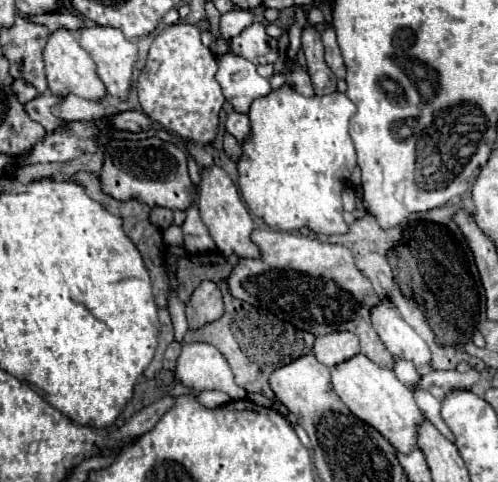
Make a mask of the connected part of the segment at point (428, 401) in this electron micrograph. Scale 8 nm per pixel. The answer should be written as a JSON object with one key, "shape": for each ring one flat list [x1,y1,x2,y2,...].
{"shape":[[415,391,415,401,419,405,419,409,425,413,425,417,437,427,437,431,447,437,449,441,453,441,453,433,449,431,449,427,443,423,441,415,439,415,439,409,441,409,441,403,427,391]]}

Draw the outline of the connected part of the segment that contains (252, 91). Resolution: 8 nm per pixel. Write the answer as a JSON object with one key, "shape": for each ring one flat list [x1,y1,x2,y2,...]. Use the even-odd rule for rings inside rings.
{"shape":[[229,51,217,55,217,65,217,83,235,111,249,113,253,99,269,95,269,81,257,73,257,67,251,61]]}

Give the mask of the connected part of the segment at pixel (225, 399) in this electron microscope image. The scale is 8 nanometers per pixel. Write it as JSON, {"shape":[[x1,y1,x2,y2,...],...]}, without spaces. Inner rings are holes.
{"shape":[[201,391,201,393,197,395,197,399,199,399,199,403,201,403,203,407,207,407,207,409,221,407,221,405,229,403,229,395,227,395,227,393,205,393,205,391]]}

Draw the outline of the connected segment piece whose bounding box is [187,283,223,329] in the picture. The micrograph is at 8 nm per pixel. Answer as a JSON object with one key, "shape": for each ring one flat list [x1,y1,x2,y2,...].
{"shape":[[215,283,201,285,199,289,199,313,195,309,195,319,187,317,187,323,191,329,199,329,201,325,213,323,223,315,223,295]]}

